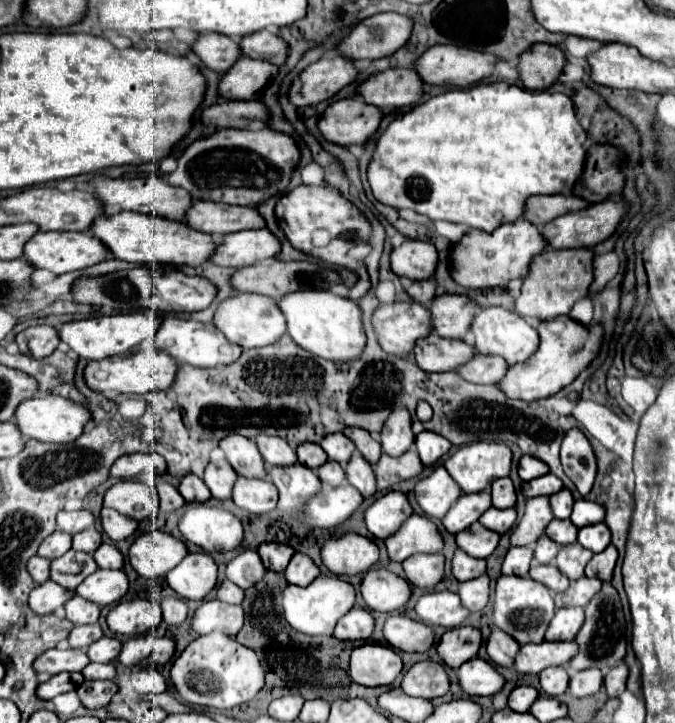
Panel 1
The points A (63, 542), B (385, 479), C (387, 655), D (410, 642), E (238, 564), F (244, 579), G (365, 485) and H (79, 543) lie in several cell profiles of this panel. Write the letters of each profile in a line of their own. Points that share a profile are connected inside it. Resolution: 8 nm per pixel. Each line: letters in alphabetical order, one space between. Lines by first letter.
A
B
C
D
E F
G
H

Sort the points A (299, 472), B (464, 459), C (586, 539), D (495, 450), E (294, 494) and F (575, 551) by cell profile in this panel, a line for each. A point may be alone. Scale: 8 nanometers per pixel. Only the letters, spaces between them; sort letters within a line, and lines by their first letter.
A E
B D
C
F

